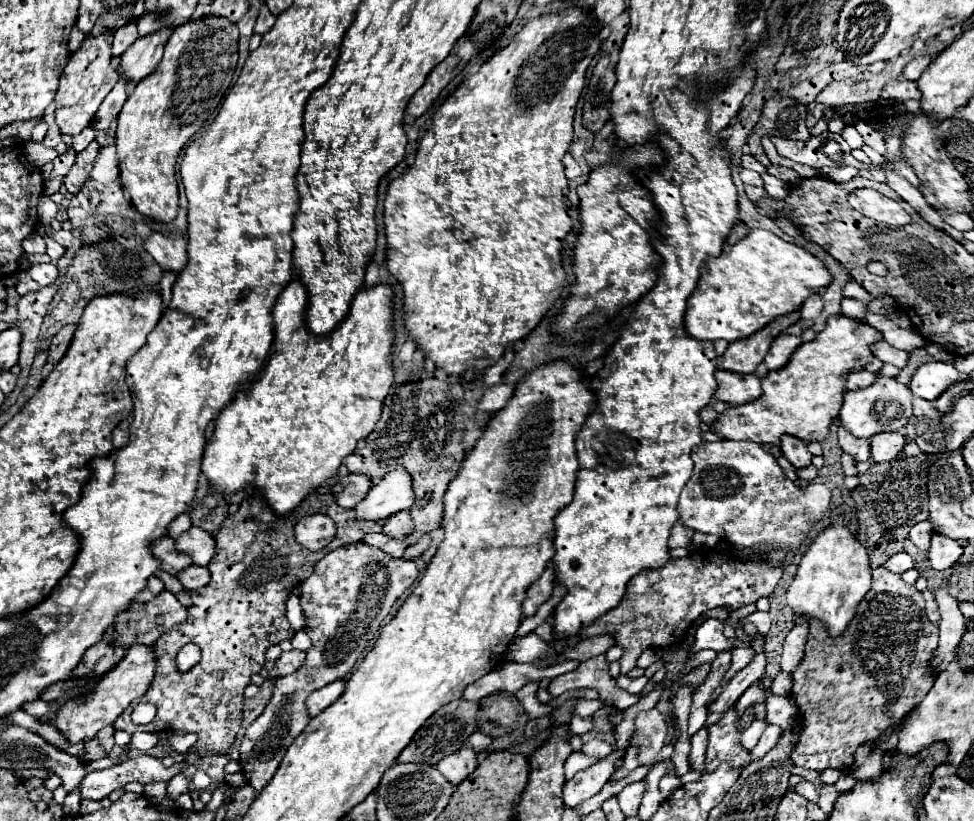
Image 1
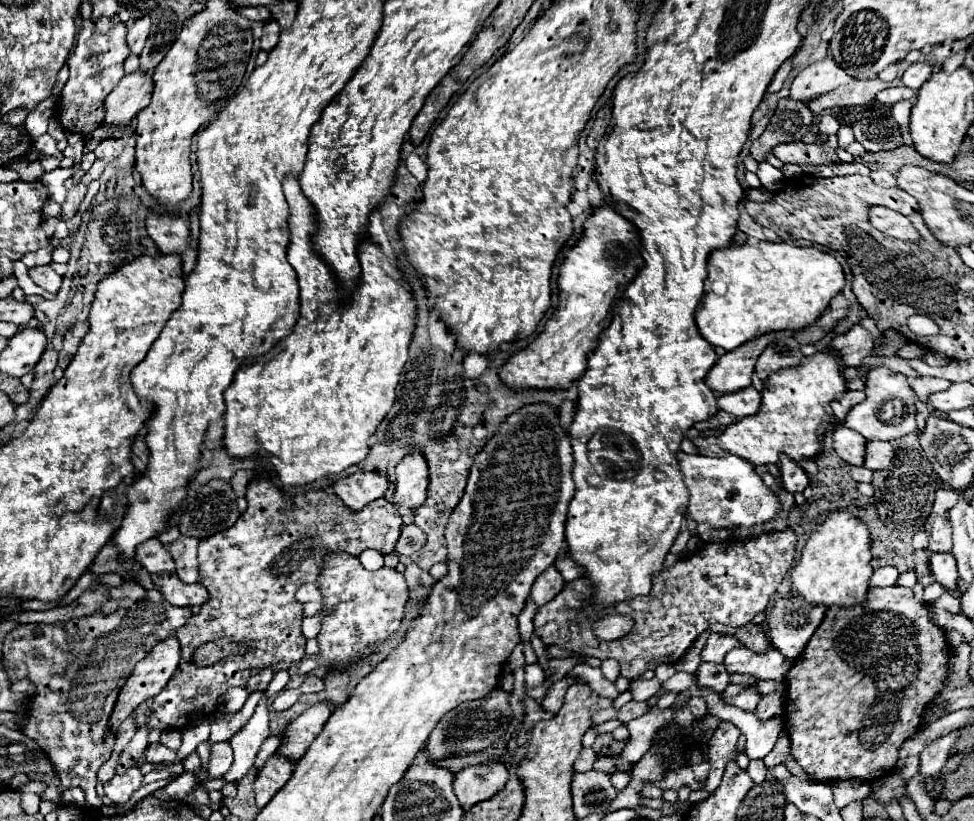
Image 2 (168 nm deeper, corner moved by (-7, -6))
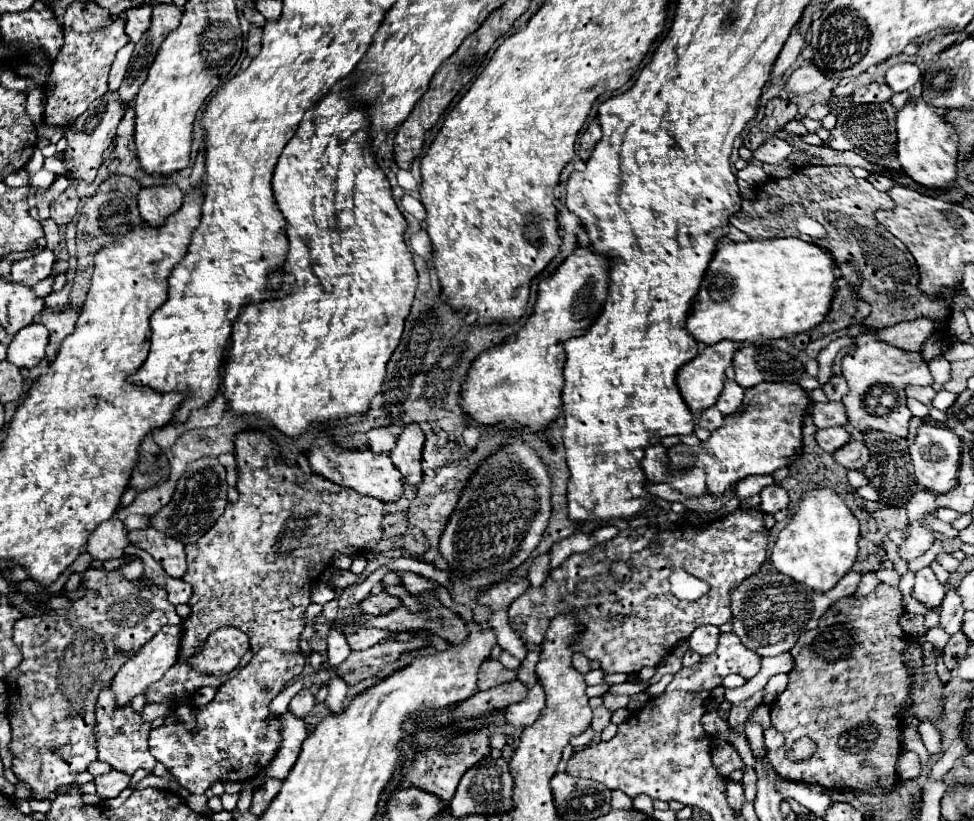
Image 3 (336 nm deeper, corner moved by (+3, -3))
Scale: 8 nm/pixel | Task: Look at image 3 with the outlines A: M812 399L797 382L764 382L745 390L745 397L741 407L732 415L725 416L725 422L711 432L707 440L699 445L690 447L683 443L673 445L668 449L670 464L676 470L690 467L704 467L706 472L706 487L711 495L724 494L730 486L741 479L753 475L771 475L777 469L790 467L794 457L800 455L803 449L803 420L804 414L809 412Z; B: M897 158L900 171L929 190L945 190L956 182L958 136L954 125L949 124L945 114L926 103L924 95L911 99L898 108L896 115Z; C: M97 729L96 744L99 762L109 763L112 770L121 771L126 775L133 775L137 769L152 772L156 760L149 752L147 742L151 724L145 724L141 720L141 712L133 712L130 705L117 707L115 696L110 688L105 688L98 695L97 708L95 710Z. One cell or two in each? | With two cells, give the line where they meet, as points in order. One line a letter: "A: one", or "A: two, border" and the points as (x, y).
A: one
B: one
C: one

